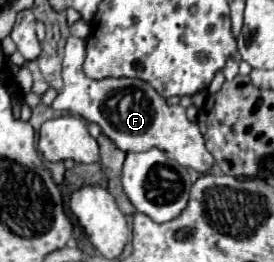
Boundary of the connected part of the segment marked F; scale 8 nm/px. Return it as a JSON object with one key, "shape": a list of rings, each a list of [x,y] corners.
{"shape":[[[68,37],[64,47],[64,87],[54,99],[56,111],[68,111],[86,121],[94,121],[102,127],[102,133],[110,137],[122,151],[148,151],[152,147],[168,153],[170,159],[198,173],[208,173],[214,165],[212,153],[204,145],[204,137],[194,121],[188,121],[182,105],[168,105],[166,99],[142,79],[88,79],[82,71],[86,59],[86,41]]]}

